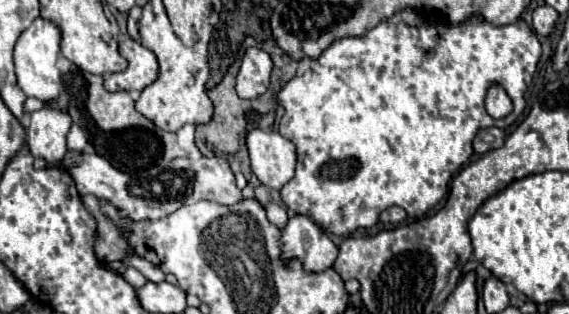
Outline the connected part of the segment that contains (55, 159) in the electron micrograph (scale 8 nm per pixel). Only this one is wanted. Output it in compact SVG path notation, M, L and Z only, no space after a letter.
M49 101L49 107L31 113L31 125L27 127L27 147L33 157L47 161L47 167L59 167L67 151L67 133L71 129L71 115L63 113L57 101Z

